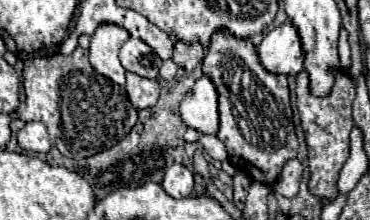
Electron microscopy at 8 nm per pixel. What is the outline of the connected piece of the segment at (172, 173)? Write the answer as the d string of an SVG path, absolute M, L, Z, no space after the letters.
M172 164L170 168L166 168L162 188L166 190L168 196L186 198L186 196L190 196L192 186L194 186L194 178L192 178L192 172L186 166Z

